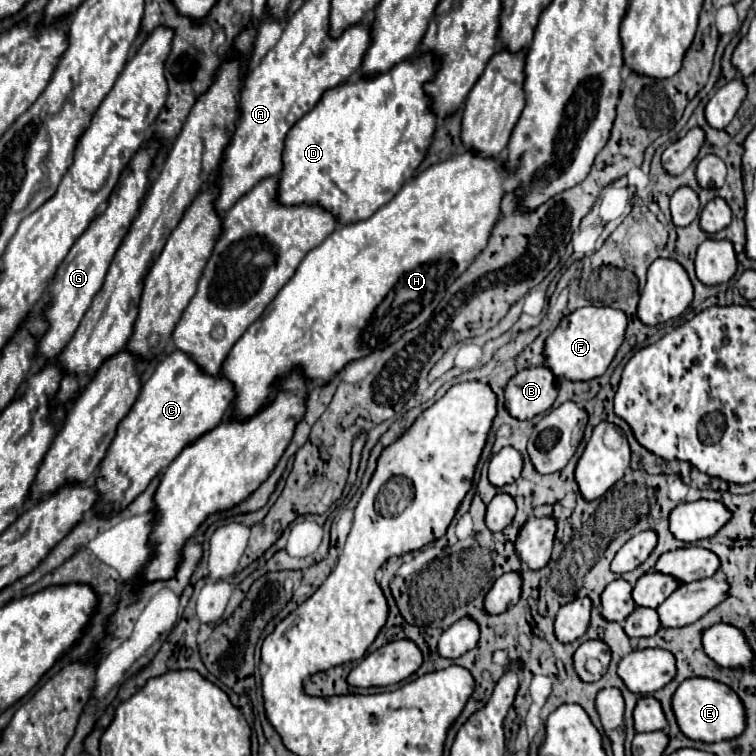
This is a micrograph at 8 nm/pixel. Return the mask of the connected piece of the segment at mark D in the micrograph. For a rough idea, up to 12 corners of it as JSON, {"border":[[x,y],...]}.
{"border":[[430,53],[326,91],[280,205],[372,217],[422,163]]}

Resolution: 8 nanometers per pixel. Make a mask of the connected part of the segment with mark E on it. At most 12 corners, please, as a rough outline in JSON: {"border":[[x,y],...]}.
{"border":[[682,681],[672,709],[680,731],[714,743],[742,735],[746,707],[728,685]]}

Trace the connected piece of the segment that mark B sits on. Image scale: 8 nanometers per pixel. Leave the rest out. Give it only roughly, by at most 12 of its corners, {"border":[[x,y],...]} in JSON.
{"border":[[530,367],[506,385],[506,407],[532,419],[552,407],[558,381]]}

